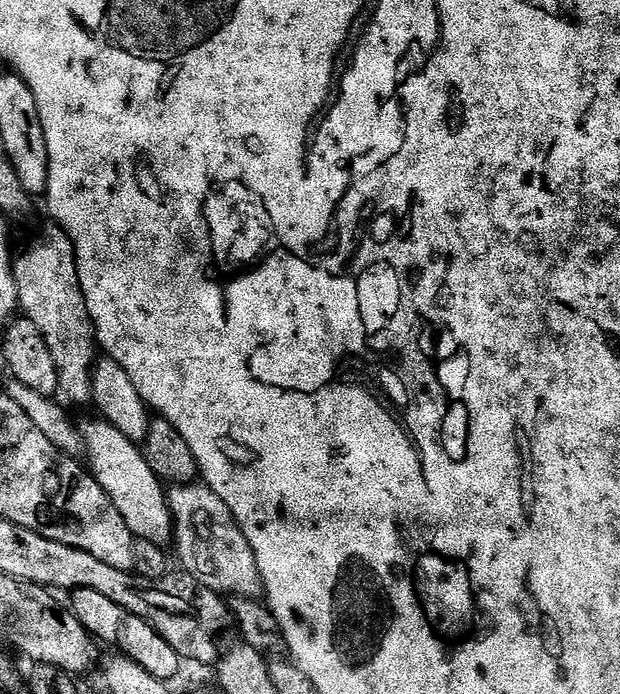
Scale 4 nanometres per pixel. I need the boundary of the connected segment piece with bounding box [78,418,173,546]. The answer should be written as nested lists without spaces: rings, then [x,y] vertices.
[[[93,418],[93,420],[86,421],[81,427],[79,426],[78,436],[82,441],[82,448],[84,444],[84,456],[88,459],[87,471],[108,495],[108,501],[118,510],[122,522],[126,522],[133,537],[136,540],[148,540],[159,546],[166,545],[167,540],[169,543],[173,539],[172,515],[168,513],[166,492],[162,487],[162,482],[150,470],[148,463],[144,461],[143,451],[138,447],[137,441],[126,438],[126,434],[122,434],[122,430],[114,430],[114,426],[110,426],[105,420],[99,418]]]

